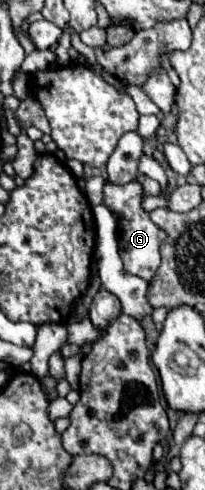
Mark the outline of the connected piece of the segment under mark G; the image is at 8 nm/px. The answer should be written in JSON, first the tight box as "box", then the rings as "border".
{"box":[104,180,164,282],"border":[[[106,180],[104,184],[104,206],[116,216],[118,224],[118,250],[124,262],[124,272],[130,276],[140,276],[150,282],[160,266],[160,244],[164,240],[164,230],[158,228],[150,220],[150,212],[142,208],[144,202],[144,186],[138,180],[130,180],[128,184],[114,184]]]}

